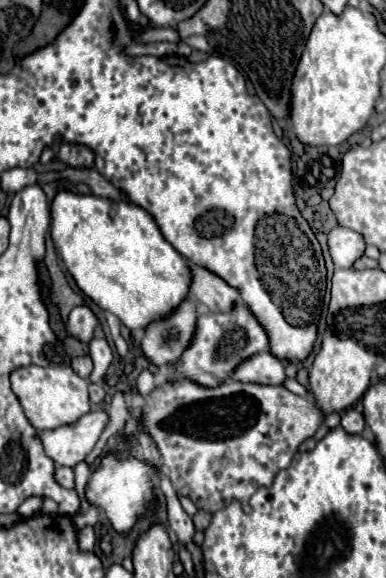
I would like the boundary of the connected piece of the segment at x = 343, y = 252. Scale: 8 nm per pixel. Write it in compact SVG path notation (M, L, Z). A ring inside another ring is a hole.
M335 226L329 232L329 252L337 268L351 268L365 254L365 246L363 236L345 226Z

